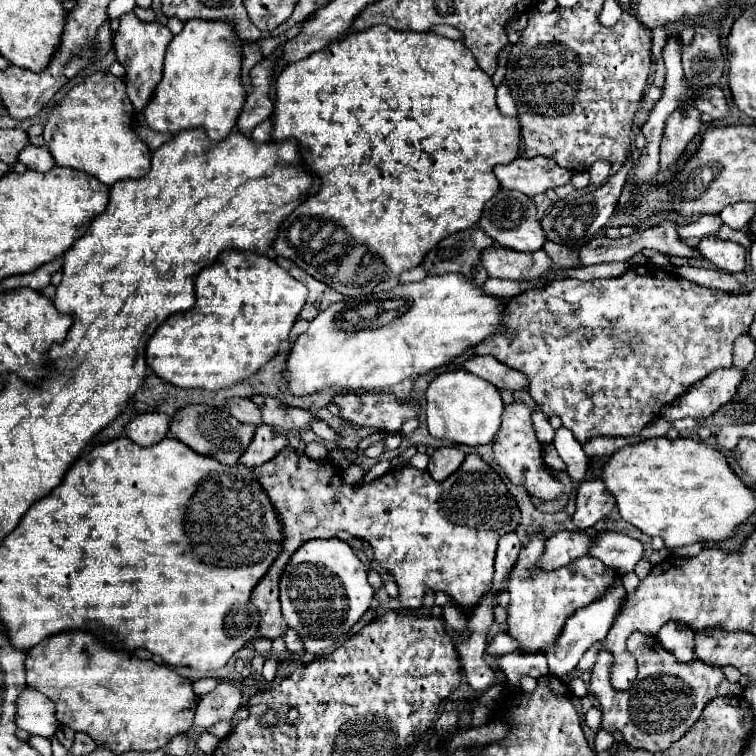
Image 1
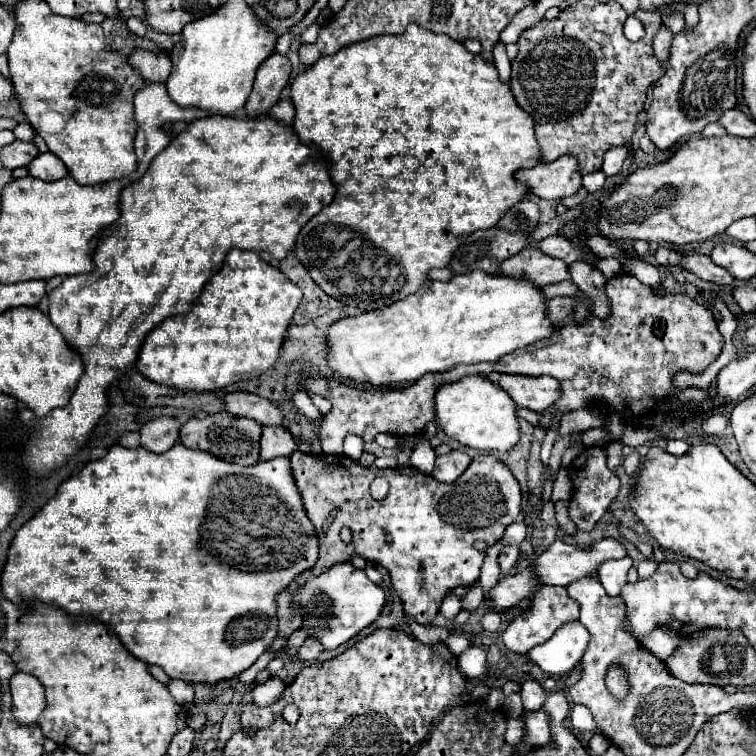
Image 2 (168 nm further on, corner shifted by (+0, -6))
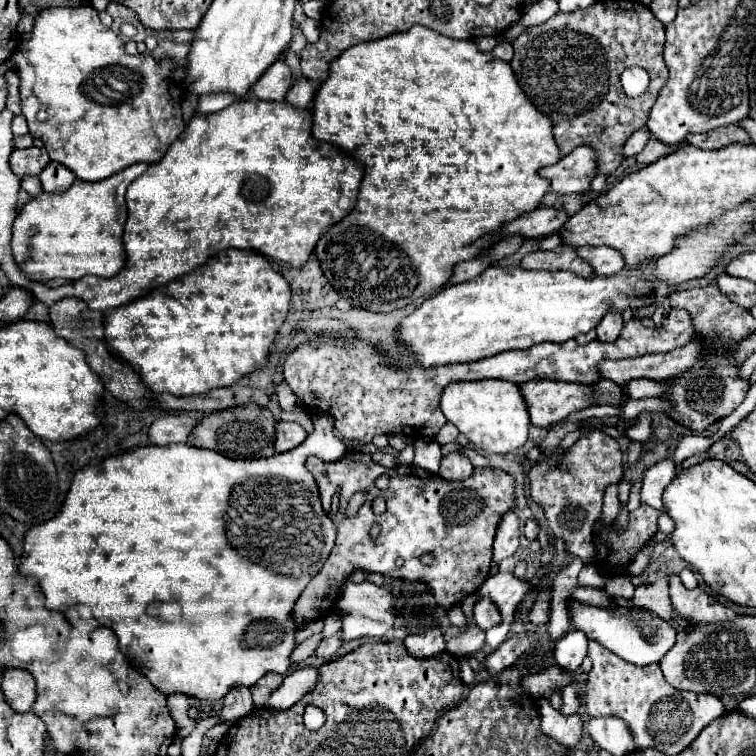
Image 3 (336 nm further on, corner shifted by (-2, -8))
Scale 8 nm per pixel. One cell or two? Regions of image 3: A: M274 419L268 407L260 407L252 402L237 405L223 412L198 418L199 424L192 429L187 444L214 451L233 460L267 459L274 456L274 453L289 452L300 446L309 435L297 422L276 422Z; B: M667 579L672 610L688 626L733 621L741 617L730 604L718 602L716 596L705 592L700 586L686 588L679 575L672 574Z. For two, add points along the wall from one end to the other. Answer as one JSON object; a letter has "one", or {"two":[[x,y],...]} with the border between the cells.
{"A":{"two":[[277,422],[274,425],[273,439],[273,450],[275,452]]},"B":"one"}

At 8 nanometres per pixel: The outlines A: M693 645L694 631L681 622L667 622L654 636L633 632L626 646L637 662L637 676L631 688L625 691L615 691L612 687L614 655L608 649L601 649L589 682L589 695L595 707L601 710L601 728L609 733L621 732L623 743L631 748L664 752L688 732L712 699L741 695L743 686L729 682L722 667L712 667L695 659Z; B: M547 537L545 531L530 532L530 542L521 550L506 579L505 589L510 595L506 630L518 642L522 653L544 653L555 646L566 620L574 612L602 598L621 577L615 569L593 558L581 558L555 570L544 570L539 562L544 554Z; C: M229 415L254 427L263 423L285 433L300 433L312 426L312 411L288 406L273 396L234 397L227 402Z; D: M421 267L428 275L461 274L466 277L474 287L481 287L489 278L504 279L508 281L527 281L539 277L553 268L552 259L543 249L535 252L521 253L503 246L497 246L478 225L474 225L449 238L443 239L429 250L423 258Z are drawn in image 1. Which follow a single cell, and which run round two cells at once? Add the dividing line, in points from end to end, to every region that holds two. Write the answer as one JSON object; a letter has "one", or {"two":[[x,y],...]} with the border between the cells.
{"A":{"two":[[657,635],[656,639],[659,643],[677,660],[686,662],[694,659]]},"B":"one","C":{"two":[[250,399],[260,410],[260,417],[263,422]]},"D":{"two":[[494,245],[487,247],[478,256],[479,262],[488,276]]}}

